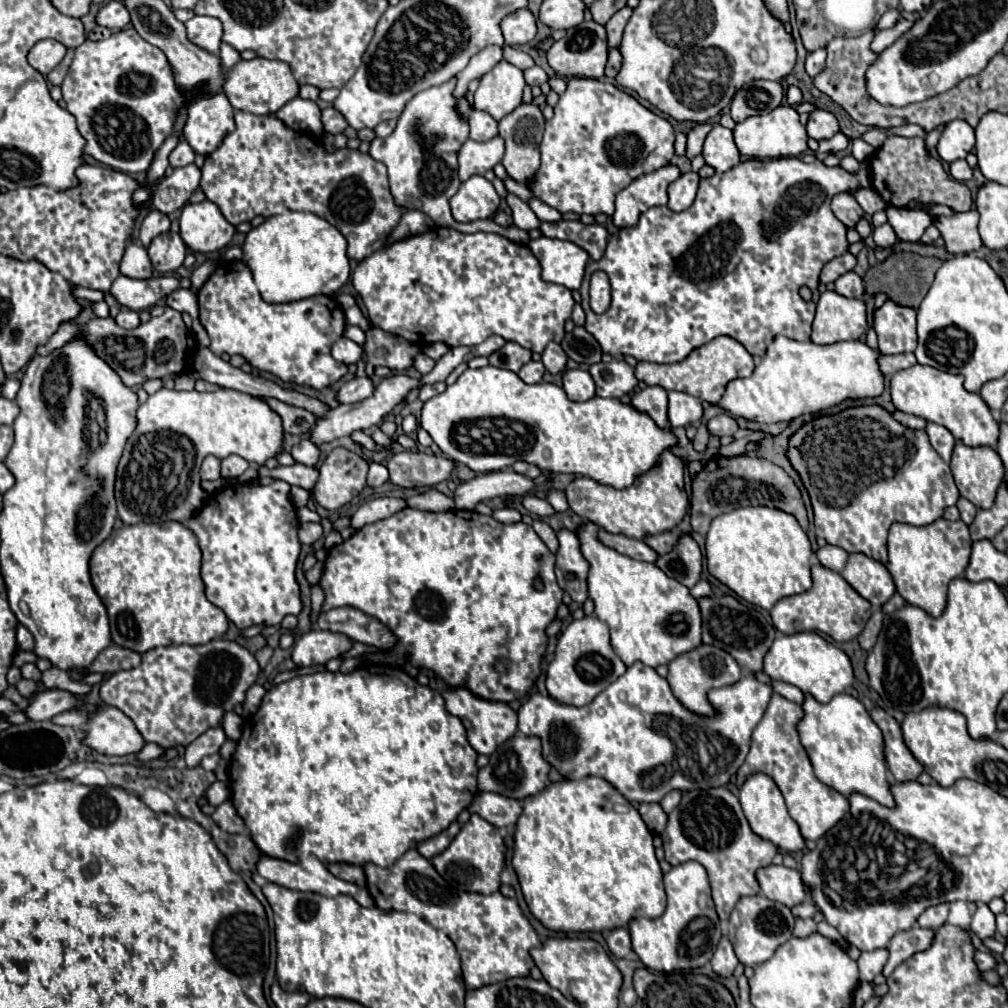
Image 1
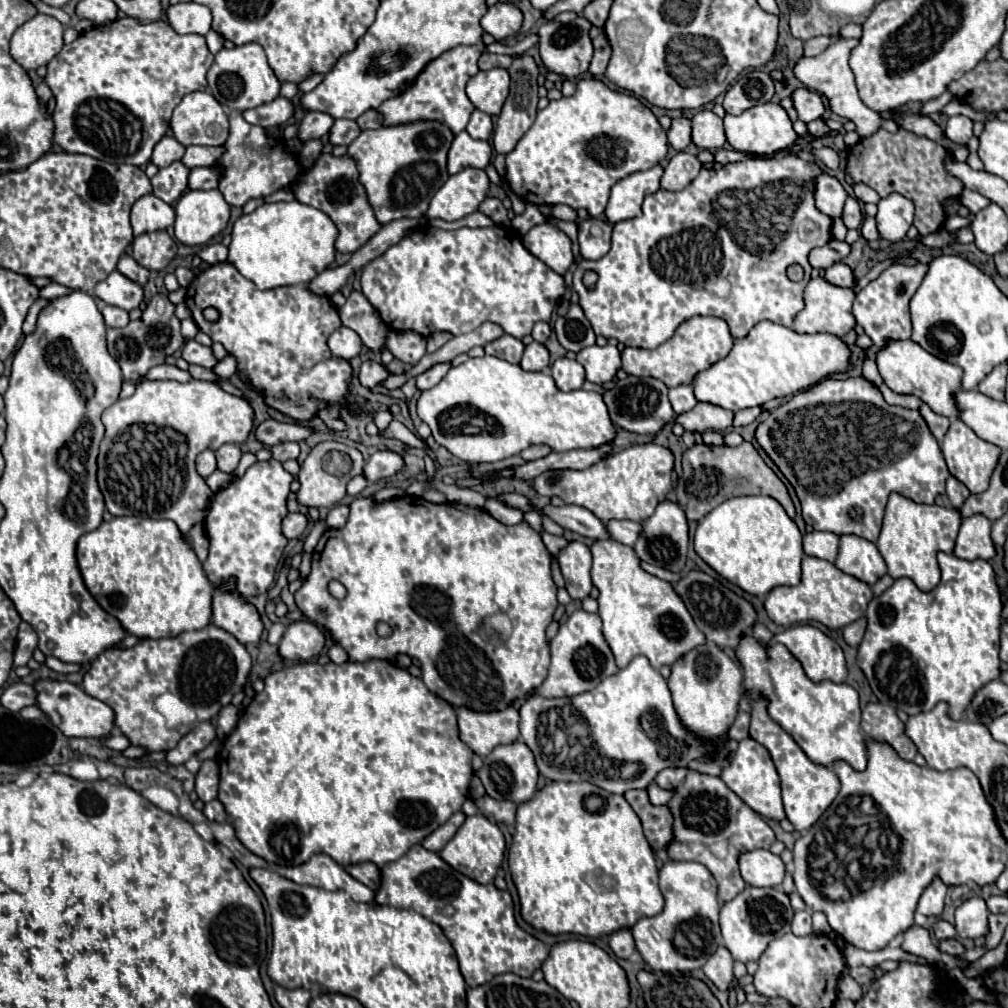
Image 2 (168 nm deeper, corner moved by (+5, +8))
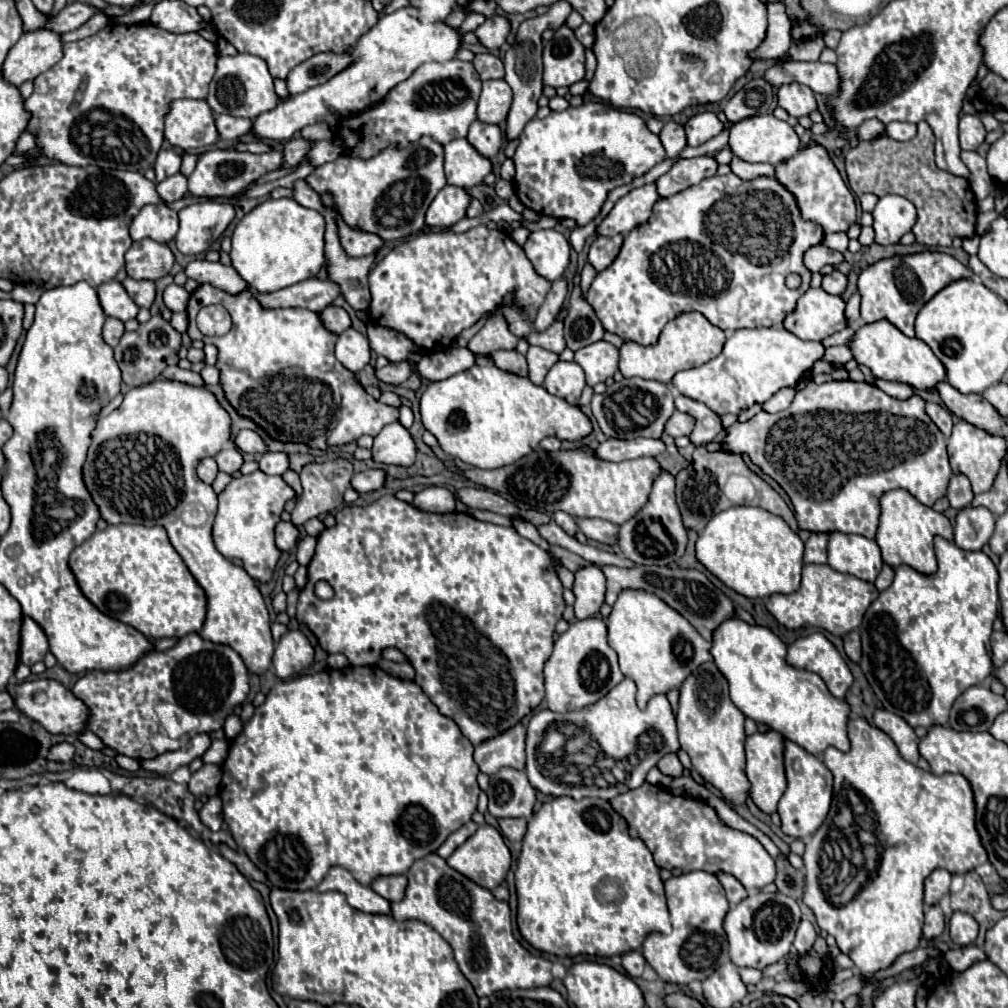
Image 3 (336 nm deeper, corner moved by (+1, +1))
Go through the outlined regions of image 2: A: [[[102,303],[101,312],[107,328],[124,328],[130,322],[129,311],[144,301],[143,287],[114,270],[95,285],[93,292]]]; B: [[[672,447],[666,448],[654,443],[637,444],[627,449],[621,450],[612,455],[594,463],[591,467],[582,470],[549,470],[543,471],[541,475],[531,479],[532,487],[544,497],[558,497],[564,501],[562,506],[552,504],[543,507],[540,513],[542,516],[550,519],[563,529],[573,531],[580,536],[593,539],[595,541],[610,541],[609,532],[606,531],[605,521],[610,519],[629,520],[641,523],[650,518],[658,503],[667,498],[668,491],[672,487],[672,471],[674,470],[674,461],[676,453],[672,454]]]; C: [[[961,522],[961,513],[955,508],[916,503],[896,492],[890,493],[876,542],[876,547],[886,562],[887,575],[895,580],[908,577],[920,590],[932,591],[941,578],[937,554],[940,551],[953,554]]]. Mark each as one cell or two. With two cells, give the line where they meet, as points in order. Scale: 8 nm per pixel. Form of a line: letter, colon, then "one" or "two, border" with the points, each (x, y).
A: two, border (102, 305), (105, 303), (113, 304), (128, 312)
B: two, border (564, 504), (569, 503), (583, 506), (603, 523)
C: one

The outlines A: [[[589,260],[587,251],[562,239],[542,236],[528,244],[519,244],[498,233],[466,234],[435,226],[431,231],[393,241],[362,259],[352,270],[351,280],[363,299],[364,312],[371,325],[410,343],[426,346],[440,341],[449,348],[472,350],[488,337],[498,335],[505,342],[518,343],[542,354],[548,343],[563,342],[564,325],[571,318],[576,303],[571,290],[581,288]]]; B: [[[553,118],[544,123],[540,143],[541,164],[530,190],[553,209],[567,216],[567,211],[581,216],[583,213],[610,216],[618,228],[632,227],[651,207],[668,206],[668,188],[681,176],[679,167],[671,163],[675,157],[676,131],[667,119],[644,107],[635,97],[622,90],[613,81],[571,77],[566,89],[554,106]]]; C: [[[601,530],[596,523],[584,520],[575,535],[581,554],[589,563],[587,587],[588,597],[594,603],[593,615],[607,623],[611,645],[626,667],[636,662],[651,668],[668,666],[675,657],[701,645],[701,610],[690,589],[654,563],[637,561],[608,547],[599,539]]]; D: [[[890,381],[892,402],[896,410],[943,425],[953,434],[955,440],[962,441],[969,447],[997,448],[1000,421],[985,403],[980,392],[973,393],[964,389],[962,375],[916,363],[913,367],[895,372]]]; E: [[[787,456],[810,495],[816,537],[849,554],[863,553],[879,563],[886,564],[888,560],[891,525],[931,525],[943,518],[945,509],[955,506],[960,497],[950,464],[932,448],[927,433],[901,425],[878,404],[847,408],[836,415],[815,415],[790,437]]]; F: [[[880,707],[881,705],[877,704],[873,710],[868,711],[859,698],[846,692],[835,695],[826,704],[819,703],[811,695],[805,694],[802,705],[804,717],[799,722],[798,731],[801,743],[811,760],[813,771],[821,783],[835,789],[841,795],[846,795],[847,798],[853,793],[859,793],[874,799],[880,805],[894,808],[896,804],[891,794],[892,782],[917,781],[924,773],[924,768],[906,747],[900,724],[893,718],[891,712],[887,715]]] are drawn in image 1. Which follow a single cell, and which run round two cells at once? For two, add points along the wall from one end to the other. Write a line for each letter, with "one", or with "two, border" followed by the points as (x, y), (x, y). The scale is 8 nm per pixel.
A: two, border (528, 244), (531, 253), (538, 260), (541, 277), (548, 282), (562, 284), (570, 290)
B: two, border (670, 163), (641, 174), (631, 181), (615, 197), (614, 211), (610, 217)
C: one
D: one
E: one
F: two, border (869, 711), (870, 718), (882, 734), (883, 757), (892, 781)

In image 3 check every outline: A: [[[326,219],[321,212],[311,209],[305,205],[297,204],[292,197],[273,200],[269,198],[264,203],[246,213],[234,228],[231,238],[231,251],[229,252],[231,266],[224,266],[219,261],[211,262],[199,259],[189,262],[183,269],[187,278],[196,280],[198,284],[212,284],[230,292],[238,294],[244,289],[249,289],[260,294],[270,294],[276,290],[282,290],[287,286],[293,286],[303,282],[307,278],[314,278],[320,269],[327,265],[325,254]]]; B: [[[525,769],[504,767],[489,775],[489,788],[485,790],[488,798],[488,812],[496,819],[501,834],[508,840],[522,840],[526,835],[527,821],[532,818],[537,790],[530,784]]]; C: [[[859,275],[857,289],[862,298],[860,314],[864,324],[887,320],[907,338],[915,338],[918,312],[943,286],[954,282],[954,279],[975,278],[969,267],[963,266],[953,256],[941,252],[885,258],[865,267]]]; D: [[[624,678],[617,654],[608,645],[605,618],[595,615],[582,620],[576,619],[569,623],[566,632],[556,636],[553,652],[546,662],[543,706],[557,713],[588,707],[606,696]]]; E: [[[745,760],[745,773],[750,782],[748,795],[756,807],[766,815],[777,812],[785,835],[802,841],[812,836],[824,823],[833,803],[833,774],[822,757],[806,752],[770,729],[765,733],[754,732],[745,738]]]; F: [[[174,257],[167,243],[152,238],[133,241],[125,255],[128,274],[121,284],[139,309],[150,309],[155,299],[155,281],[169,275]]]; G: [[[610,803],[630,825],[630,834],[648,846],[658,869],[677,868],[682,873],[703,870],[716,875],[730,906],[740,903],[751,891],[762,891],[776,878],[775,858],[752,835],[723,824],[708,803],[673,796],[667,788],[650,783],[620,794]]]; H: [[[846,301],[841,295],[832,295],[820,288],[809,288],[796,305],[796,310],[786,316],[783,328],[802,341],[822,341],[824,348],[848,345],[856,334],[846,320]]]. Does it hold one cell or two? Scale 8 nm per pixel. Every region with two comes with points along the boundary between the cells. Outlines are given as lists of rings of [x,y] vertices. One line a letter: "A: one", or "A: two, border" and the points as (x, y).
A: two, border (231, 266), (240, 276), (250, 287)
B: two, border (498, 819), (500, 817), (513, 816), (522, 817), (526, 821)
C: one
D: one
E: two, border (783, 739), (782, 763), (786, 787), (777, 802), (777, 811)
F: two, border (127, 276), (141, 279), (154, 281)
G: two, border (714, 874), (719, 870), (731, 873), (749, 892)
H: two, border (848, 327), (835, 331), (821, 340)

